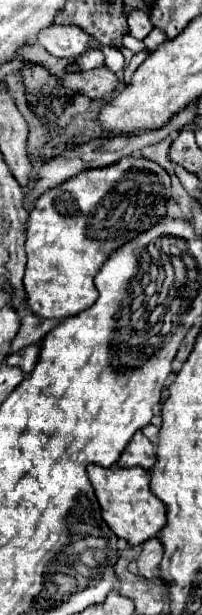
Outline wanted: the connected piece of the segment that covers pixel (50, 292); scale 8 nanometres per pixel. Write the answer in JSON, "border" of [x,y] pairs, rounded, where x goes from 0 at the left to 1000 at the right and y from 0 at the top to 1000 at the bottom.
{"border":[[[653,257],[594,260],[564,270],[436,276],[356,293],[238,309],[208,315],[168,341],[129,361],[129,446],[119,446],[119,472],[139,501],[188,517],[337,517],[376,514],[386,507],[446,501],[475,485],[485,472],[465,468],[465,449],[485,446],[515,423],[604,397],[673,387],[693,377],[733,374],[822,348],[822,325],[842,322],[842,293],[832,286],[752,283],[723,276],[663,276]]]}

